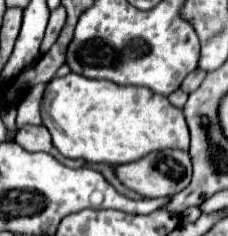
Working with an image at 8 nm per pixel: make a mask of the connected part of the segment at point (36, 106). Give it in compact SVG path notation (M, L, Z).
M46 83L34 85L22 99L22 105L18 107L18 129L26 123L42 123L42 115L40 115L40 105L42 105L42 95L44 95Z

